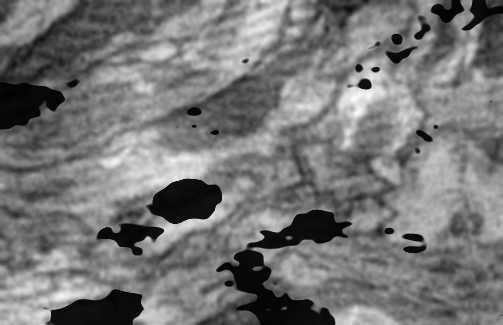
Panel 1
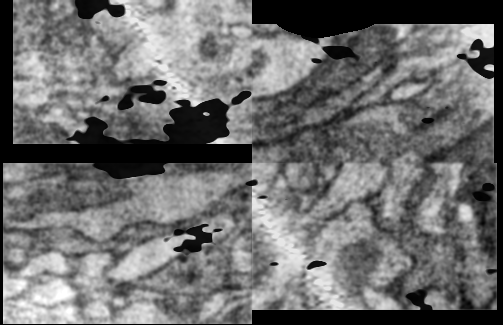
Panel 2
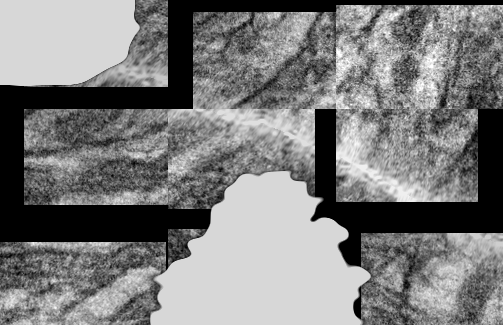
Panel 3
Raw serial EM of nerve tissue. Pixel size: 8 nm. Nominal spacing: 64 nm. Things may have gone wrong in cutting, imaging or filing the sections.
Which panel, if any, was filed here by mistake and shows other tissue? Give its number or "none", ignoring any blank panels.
none

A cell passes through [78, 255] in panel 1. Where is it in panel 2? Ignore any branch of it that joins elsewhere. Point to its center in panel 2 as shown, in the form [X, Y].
[49, 263]

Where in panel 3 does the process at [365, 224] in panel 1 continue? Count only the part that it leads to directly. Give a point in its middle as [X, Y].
[393, 276]

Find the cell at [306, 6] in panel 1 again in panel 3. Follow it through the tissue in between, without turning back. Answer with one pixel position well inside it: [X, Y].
[327, 50]

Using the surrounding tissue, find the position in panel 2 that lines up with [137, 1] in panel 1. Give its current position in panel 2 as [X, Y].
[384, 38]

